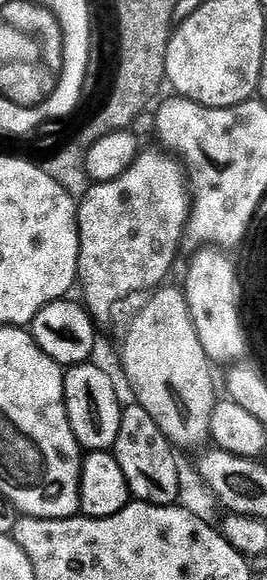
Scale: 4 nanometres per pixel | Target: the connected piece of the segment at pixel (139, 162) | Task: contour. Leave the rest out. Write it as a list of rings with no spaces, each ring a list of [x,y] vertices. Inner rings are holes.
[[[140,149],[123,174],[108,182],[94,183],[87,193],[78,199],[79,277],[77,282],[81,290],[83,286],[82,301],[91,317],[96,320],[109,317],[111,309],[122,298],[127,298],[138,290],[150,291],[158,287],[164,281],[162,278],[170,272],[171,265],[179,254],[183,234],[185,238],[191,213],[189,179],[178,157],[162,149],[159,150]]]

